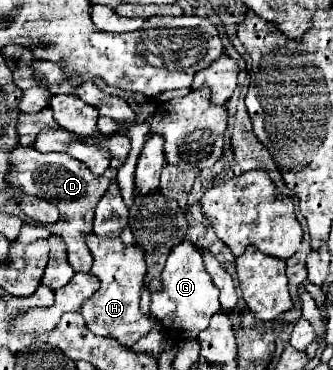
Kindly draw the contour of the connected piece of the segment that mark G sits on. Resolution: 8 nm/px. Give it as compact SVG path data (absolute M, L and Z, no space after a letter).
M183 241L171 249L161 271L161 285L163 289L151 295L151 315L157 317L159 323L179 339L197 337L209 327L209 319L221 309L219 289L215 289L209 273L203 267L201 251L191 241Z

